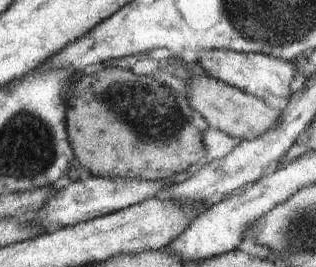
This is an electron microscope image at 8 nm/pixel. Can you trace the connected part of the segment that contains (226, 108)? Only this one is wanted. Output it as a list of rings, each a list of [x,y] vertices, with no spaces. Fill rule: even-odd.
[[[206,73],[192,77],[186,83],[190,99],[190,107],[204,116],[203,120],[209,128],[219,129],[230,137],[238,140],[260,137],[263,133],[274,128],[281,112],[266,105],[264,99],[251,96],[238,88],[225,84],[220,80],[210,78]]]

